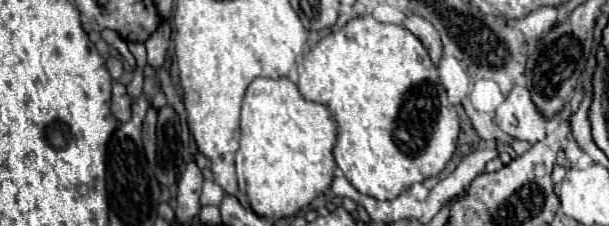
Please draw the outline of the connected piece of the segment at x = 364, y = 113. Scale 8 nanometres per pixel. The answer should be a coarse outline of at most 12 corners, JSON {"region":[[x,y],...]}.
{"region":[[329,32],[297,88],[345,178],[393,200],[437,176],[459,116],[421,40]]}

